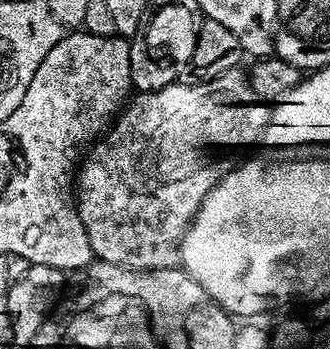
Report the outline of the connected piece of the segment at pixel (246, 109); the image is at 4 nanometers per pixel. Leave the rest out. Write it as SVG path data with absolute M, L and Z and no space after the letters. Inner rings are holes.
M234 70L225 73L224 76L214 79L209 86L201 84L184 84L178 82L176 84L168 84L163 90L155 90L154 92L142 92L134 95L132 99L124 105L123 111L112 121L111 127L84 153L83 159L79 164L79 171L75 176L75 199L77 201L77 213L83 222L83 226L87 230L87 238L91 242L91 250L94 257L102 264L114 264L120 268L133 268L136 272L150 272L151 270L159 270L160 268L172 268L179 260L179 245L181 237L185 235L185 231L189 228L189 223L195 218L195 214L199 210L199 206L203 202L203 198L207 198L207 194L222 180L224 176L236 168L241 163L243 157L235 152L235 146L248 144L250 147L256 145L256 140L264 134L265 128L271 124L271 108L264 100L257 99L257 95L251 90L248 75L244 71ZM211 108L219 108L217 118L211 112Z

